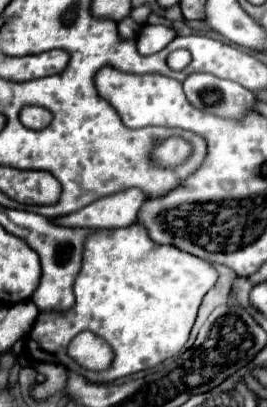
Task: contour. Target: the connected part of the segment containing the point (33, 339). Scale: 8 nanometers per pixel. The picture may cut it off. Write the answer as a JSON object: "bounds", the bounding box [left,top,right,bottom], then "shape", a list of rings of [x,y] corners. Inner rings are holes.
{"bounds":[25,221,219,383],"shape":[[[139,221],[125,229],[93,229],[83,245],[83,265],[81,271],[77,273],[73,292],[75,295],[75,305],[67,313],[39,313],[35,327],[31,329],[31,335],[25,339],[25,349],[29,351],[27,355],[33,359],[41,361],[55,361],[61,363],[69,369],[75,369],[77,373],[83,373],[93,383],[105,383],[99,379],[121,379],[125,375],[133,375],[137,371],[155,367],[163,363],[169,357],[175,357],[183,345],[189,339],[189,331],[195,323],[197,309],[201,305],[201,299],[205,293],[215,285],[219,273],[217,269],[195,255],[183,253],[175,245],[157,245],[149,239],[147,229]],[[81,331],[91,331],[97,337],[109,341],[113,349],[113,361],[111,367],[105,371],[89,371],[77,365],[69,355],[67,355],[67,341],[71,341],[77,333]]]}

